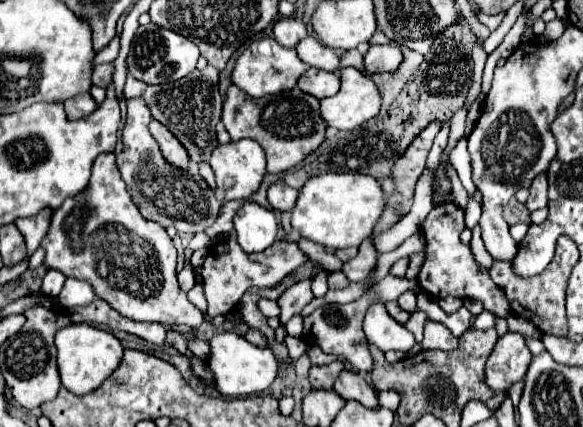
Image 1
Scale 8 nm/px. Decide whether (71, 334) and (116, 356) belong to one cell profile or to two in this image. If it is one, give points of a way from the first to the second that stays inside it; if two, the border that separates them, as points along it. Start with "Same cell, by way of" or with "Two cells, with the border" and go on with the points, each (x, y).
Same cell, by way of (88, 351)

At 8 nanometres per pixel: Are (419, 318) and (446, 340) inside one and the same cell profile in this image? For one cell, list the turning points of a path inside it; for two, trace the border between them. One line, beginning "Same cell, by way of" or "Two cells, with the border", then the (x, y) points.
Two cells, with the border (420, 343), (423, 341), (425, 324), (427, 324), (429, 320)

